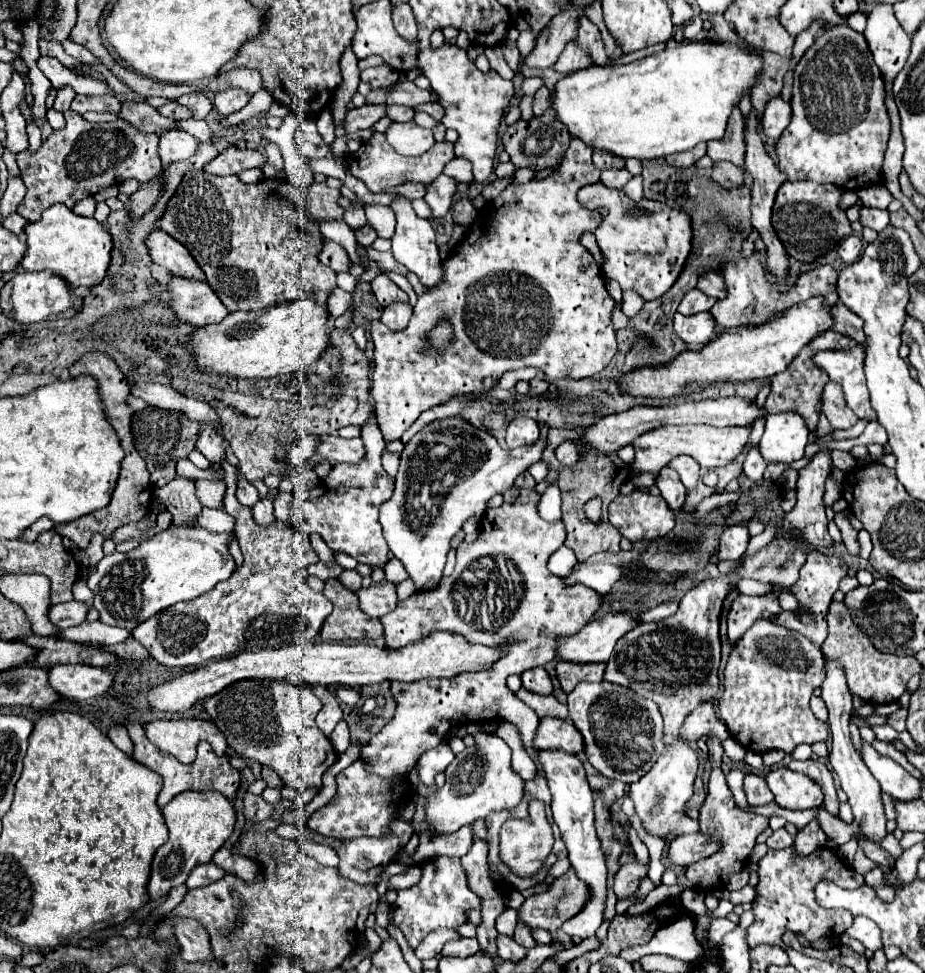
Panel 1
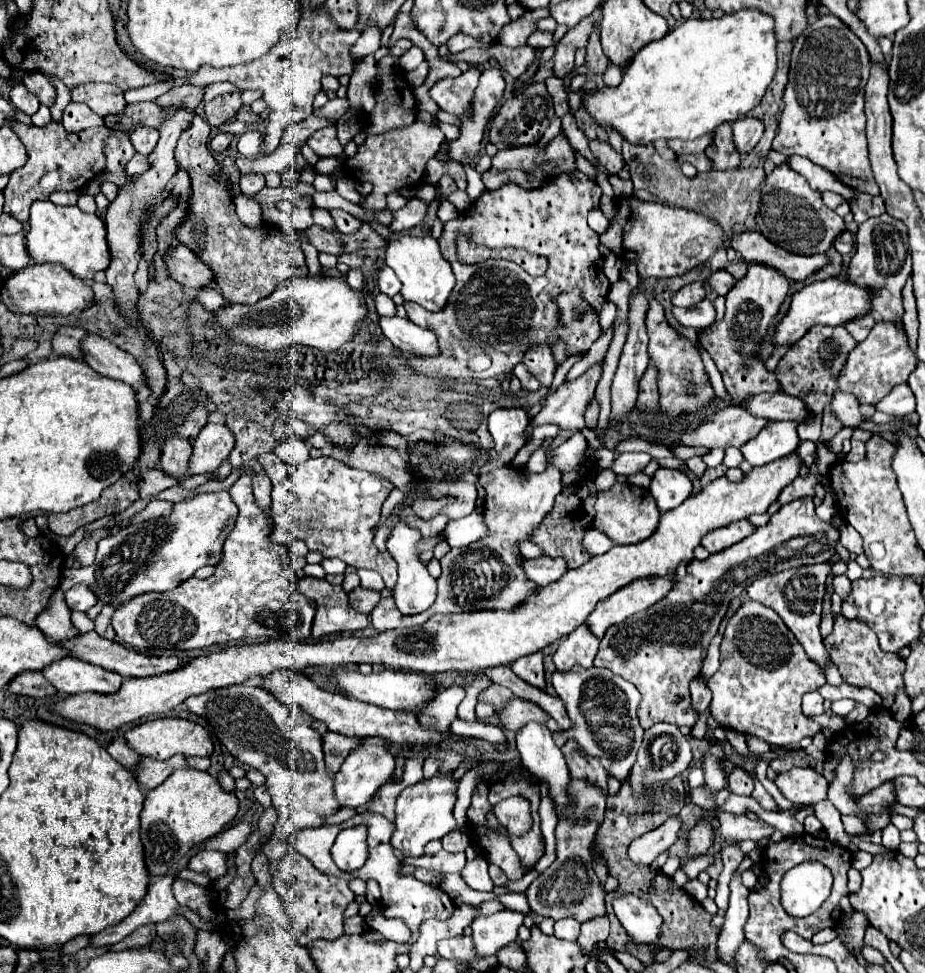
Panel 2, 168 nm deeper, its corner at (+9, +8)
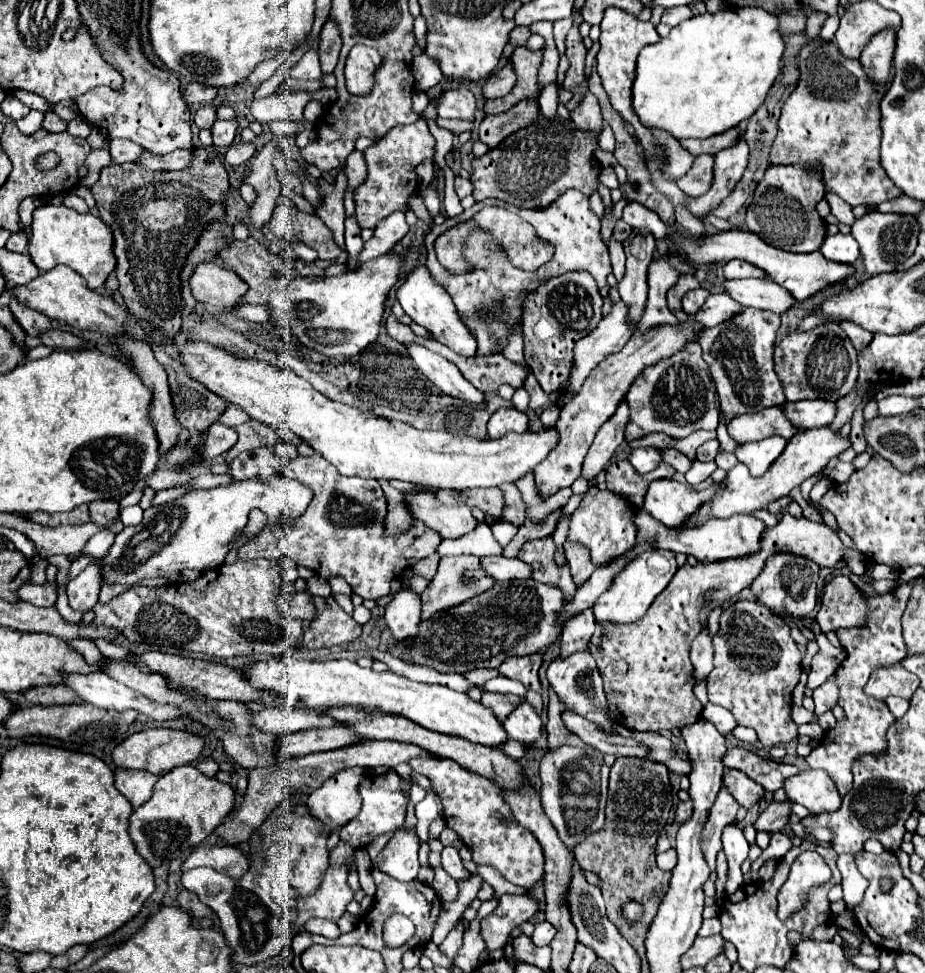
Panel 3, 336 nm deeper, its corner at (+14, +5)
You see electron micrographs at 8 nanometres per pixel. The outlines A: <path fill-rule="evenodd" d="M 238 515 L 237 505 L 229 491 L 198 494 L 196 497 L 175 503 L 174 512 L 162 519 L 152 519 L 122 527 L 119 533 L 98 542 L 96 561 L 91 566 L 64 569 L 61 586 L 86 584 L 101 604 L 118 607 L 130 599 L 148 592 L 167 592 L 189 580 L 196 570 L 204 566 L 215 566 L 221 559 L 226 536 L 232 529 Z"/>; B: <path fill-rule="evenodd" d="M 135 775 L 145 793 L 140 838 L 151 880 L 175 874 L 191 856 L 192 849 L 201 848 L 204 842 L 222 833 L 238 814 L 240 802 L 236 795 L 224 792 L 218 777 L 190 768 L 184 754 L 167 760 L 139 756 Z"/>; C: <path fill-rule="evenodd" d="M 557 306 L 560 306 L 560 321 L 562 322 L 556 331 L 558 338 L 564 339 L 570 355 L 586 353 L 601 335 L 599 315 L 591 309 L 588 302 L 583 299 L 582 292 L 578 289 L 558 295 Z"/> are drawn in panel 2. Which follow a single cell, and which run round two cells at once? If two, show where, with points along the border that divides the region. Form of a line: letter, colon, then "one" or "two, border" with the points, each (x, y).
A: one
B: two, border (189, 768), (180, 767), (175, 769), (161, 783), (145, 794)
C: one

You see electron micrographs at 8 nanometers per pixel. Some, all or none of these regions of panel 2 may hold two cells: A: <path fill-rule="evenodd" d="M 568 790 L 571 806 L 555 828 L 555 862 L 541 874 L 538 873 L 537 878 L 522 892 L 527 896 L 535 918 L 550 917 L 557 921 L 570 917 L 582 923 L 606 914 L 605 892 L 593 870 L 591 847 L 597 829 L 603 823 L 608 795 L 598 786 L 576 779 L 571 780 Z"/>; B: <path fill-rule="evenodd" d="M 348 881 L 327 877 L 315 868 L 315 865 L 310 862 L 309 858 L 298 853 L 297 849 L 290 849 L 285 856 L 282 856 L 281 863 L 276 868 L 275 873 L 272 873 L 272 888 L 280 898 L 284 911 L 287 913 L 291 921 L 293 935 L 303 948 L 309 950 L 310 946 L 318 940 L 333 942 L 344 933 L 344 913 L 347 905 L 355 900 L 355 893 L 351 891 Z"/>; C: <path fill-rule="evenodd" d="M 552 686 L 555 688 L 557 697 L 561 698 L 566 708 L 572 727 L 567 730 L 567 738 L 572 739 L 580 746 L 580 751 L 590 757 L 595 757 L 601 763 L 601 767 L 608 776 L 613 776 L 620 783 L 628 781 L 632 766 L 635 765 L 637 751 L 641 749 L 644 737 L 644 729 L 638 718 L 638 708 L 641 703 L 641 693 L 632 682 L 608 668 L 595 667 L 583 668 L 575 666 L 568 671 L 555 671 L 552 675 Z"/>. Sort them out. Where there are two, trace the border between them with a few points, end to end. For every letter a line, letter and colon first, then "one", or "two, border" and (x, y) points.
A: one
B: one
C: one

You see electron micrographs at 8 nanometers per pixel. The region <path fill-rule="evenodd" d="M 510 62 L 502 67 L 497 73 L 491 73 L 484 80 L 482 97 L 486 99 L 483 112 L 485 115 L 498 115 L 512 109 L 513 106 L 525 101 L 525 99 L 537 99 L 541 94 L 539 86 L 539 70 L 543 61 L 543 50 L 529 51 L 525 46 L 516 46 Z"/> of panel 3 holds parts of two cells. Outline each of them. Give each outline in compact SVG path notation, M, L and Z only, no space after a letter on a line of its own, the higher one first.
M516 46L515 49L510 59L516 73L515 85L508 95L487 100L483 108L485 115L505 113L525 99L537 99L541 94L539 70L542 66L543 50L529 51L525 46Z
M510 62L502 67L497 73L491 73L484 80L482 97L486 100L498 99L510 93L516 81L516 73L513 64Z

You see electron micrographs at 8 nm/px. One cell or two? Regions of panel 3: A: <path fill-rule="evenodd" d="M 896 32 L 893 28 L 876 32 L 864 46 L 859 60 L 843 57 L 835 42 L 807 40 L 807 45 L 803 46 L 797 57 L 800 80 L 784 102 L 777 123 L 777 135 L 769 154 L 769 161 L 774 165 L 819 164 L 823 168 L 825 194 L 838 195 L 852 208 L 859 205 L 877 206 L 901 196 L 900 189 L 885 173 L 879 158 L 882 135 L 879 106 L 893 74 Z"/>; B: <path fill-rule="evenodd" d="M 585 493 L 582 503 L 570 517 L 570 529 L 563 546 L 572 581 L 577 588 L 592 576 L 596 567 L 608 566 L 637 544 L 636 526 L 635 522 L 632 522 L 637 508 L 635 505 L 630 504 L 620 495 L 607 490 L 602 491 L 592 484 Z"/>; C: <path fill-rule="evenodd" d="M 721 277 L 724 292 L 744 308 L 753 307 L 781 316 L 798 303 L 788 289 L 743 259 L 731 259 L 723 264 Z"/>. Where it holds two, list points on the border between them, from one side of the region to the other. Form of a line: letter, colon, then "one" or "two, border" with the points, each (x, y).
A: two, border (859, 60), (864, 71), (873, 80), (877, 83), (887, 83)
B: two, border (566, 542), (583, 546), (589, 552), (589, 560), (594, 568)
C: two, border (766, 277), (744, 278), (722, 279)

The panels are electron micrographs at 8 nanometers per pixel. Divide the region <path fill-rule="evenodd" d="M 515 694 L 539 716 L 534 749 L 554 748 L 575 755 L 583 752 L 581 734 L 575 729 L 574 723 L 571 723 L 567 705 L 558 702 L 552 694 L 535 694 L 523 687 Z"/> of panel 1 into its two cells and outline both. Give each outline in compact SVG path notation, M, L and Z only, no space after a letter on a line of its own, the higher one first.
M523 687L520 688L518 692L515 692L515 694L522 702L530 706L539 718L548 716L571 721L567 705L558 702L552 694L535 694L535 692L530 692L530 690L526 690L526 688Z
M539 718L538 729L534 735L534 749L554 748L578 755L583 752L581 734L571 721L560 718Z

